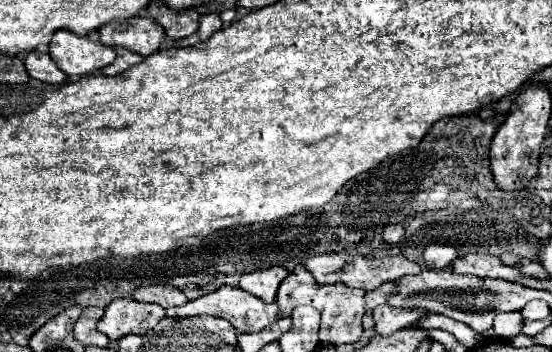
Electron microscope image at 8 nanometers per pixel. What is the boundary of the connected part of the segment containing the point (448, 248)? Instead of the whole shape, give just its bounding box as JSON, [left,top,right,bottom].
[424,241,456,269]

